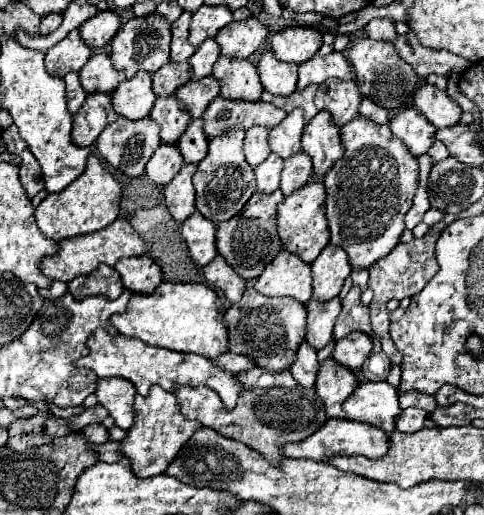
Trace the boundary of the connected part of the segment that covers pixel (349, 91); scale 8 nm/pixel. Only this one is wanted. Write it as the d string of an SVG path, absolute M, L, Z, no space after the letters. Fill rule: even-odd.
M325 80L325 84L319 84L319 90L315 94L315 106L319 110L331 112L333 120L339 126L347 124L359 114L359 104L361 96L353 80Z

